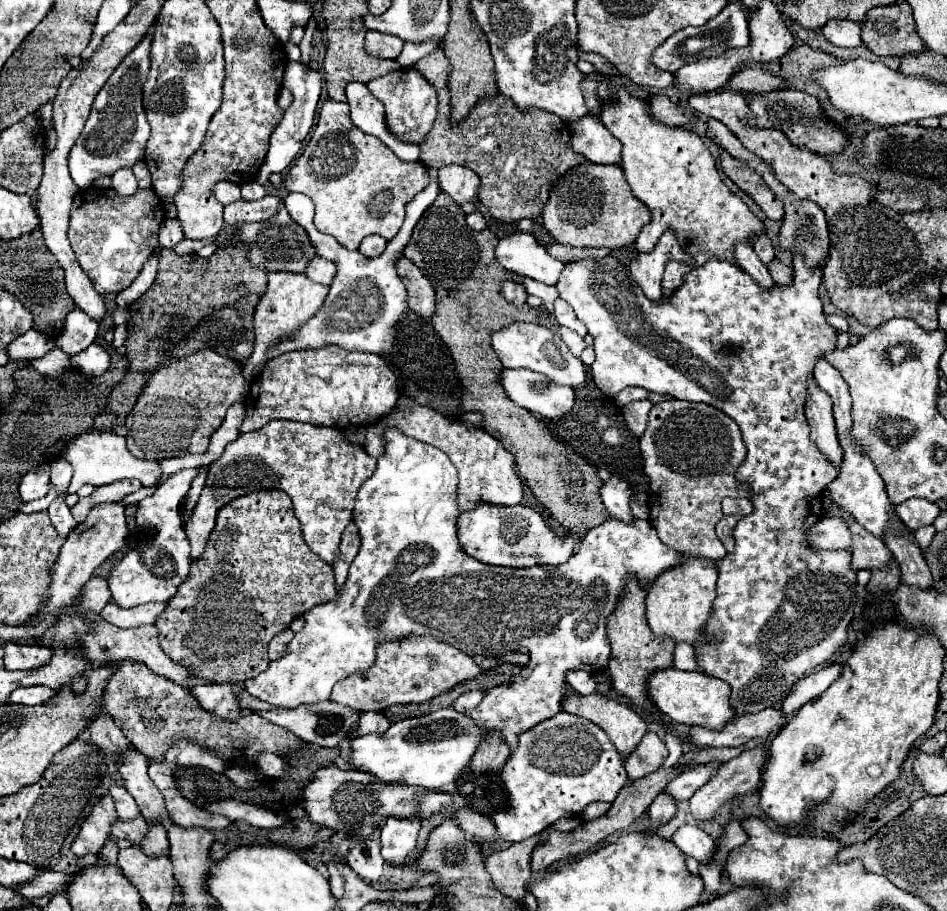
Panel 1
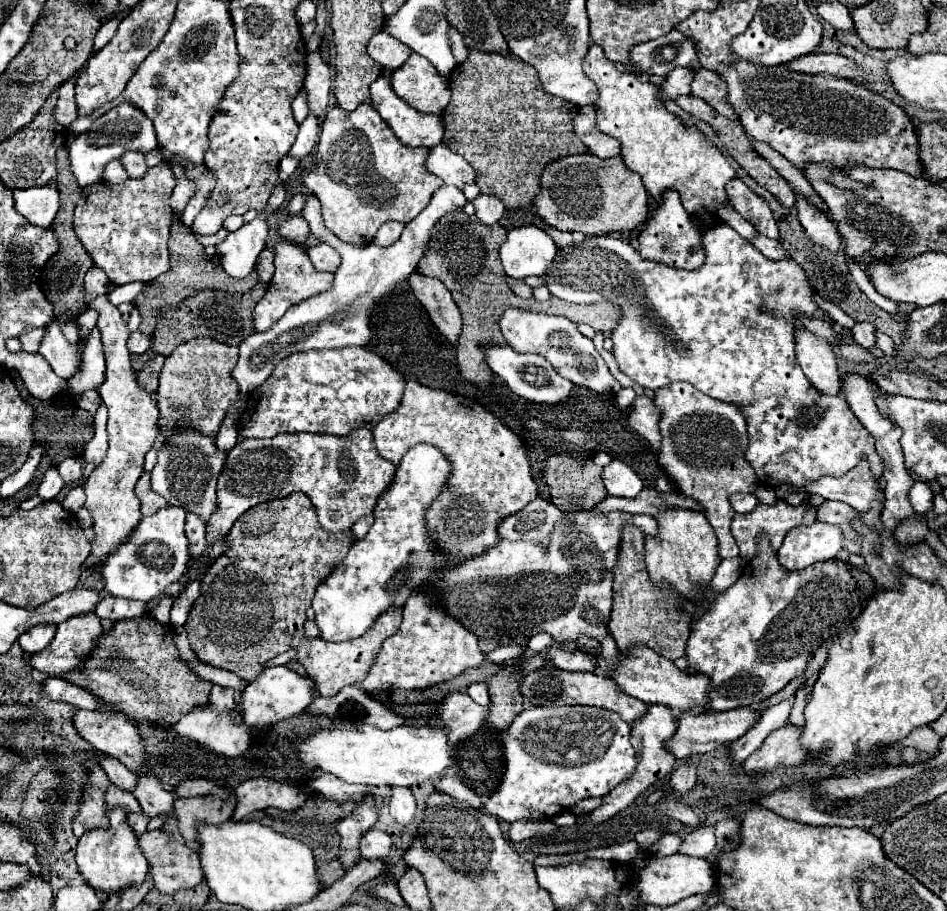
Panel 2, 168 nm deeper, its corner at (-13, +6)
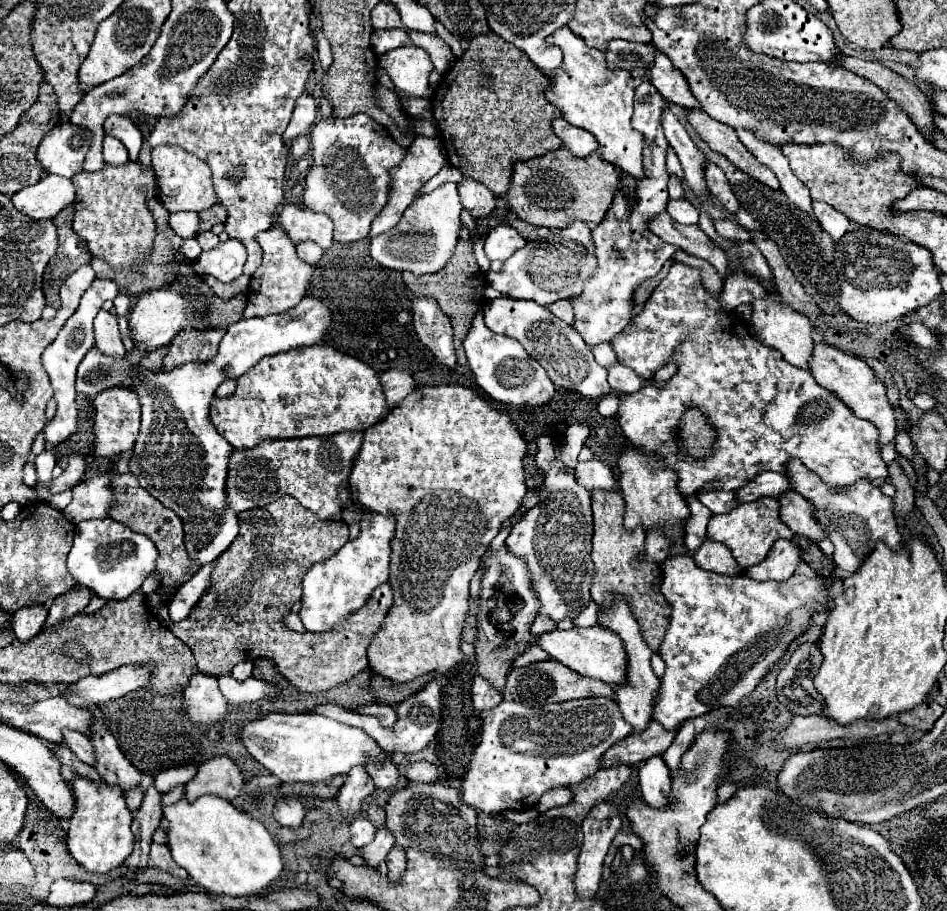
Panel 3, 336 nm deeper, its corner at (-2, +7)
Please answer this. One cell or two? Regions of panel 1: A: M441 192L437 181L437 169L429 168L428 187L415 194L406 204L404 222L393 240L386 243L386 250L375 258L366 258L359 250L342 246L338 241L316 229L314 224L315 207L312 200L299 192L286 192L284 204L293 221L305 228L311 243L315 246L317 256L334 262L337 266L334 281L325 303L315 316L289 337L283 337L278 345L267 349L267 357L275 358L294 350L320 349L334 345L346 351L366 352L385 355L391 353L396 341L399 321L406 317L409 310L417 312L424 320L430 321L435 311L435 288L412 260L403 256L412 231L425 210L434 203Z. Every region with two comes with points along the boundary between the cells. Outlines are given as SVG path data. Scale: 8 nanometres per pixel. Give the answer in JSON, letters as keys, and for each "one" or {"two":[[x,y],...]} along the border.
{"A":{"two":[[402,255],[396,259],[394,267],[406,290],[407,304],[410,309]]}}

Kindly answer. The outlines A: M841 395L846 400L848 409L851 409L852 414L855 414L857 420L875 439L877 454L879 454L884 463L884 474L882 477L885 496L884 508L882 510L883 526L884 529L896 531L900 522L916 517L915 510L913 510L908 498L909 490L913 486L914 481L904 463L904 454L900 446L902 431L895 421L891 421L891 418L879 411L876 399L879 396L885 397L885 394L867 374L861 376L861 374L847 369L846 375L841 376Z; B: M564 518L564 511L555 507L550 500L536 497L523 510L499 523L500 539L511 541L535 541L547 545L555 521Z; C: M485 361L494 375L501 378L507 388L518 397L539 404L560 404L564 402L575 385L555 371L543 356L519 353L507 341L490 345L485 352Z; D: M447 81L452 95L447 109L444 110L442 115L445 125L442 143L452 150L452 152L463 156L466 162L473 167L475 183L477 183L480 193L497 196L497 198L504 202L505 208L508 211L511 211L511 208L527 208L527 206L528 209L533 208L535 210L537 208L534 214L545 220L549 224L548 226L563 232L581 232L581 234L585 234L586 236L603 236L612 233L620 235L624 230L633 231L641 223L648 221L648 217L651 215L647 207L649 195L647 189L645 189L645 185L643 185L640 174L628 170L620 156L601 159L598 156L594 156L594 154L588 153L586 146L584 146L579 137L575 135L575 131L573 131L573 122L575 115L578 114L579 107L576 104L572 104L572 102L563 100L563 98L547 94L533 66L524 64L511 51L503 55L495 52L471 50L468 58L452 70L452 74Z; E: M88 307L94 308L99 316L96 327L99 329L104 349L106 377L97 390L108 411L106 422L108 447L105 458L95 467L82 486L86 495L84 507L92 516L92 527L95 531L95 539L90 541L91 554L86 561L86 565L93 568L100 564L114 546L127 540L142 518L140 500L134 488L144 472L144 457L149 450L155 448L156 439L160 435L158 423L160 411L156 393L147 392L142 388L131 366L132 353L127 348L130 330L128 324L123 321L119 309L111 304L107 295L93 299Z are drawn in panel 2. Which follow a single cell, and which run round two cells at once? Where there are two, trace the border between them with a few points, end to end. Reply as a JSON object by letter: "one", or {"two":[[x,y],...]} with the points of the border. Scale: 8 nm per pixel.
{"A":"one","B":"one","C":"one","D":{"two":[[587,153],[575,153],[553,159],[540,172],[540,189],[531,201],[532,207]]},"E":"one"}

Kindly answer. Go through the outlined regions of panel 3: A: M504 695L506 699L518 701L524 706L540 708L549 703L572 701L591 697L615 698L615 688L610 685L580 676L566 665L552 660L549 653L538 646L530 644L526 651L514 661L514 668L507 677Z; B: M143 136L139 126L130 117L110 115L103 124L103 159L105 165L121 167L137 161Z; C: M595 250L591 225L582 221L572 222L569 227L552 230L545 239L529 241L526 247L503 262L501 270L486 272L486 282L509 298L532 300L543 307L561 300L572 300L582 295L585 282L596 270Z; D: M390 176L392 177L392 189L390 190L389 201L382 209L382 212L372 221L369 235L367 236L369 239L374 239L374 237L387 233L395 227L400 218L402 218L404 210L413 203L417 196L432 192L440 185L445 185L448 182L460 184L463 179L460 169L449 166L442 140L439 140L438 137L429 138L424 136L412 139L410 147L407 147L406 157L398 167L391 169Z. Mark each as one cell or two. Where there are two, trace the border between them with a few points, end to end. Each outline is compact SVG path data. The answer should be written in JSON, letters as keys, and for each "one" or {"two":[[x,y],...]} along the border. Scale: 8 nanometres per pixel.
{"A":{"two":[[551,660],[531,662],[514,668]]},"B":{"two":[[103,136],[110,135],[119,140],[127,151],[130,160]]},"C":"one","D":{"two":[[447,164],[418,189],[417,195]]}}

